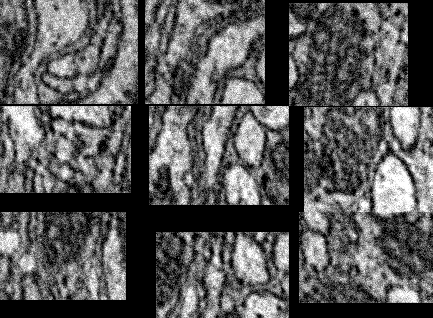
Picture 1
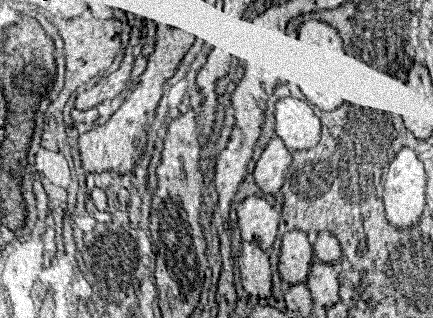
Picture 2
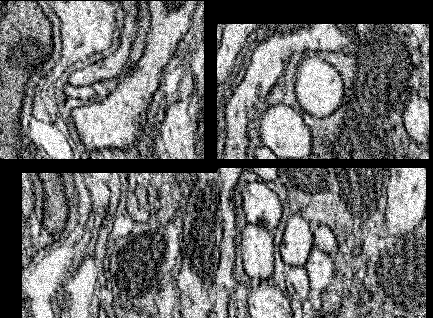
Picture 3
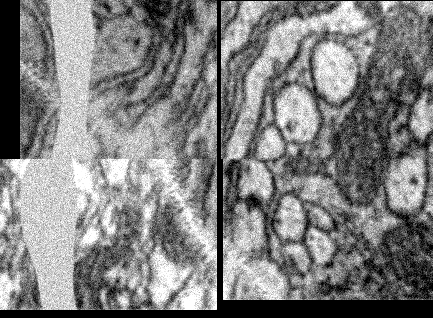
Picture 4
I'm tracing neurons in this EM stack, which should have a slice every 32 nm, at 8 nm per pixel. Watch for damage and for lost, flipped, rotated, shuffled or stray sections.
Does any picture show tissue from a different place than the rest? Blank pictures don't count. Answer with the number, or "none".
none

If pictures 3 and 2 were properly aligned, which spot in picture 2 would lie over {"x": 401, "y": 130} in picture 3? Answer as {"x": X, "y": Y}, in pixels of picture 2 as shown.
{"x": 400, "y": 123}

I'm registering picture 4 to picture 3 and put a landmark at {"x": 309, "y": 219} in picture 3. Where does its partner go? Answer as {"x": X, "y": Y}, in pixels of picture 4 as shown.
{"x": 303, "y": 200}

